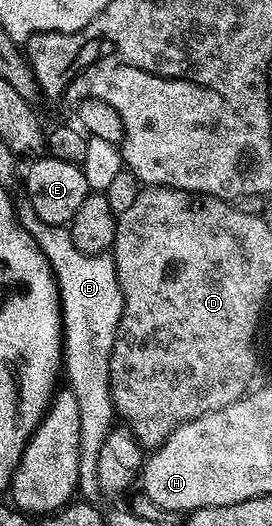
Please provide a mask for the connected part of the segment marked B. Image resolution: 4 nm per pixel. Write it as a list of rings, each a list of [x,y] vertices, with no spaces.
[[[26,210],[26,214],[17,214],[18,223],[34,237],[40,252],[50,265],[50,271],[54,274],[54,283],[58,285],[58,301],[62,311],[62,366],[68,388],[72,396],[76,396],[76,408],[80,408],[80,440],[78,451],[80,452],[80,464],[78,465],[78,494],[83,499],[94,500],[99,497],[97,480],[97,461],[100,460],[100,448],[108,436],[111,427],[115,425],[116,415],[114,401],[110,395],[110,357],[112,348],[117,338],[118,320],[120,315],[120,280],[116,276],[113,257],[109,253],[85,254],[72,244],[72,236],[66,226],[48,224],[40,220],[40,216],[34,214],[34,210]]]

